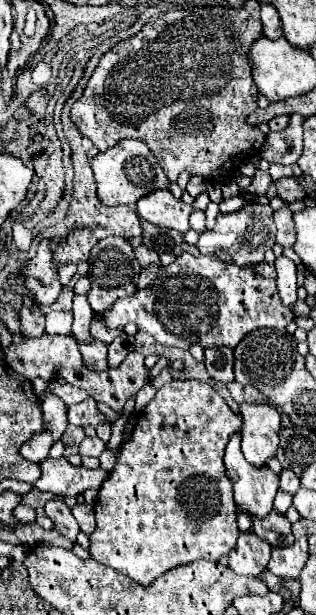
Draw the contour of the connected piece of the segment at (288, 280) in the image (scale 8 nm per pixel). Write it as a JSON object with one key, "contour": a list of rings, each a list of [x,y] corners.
{"contour":[[[284,256],[274,260],[276,266],[276,282],[280,290],[282,302],[296,302],[296,264]]]}

